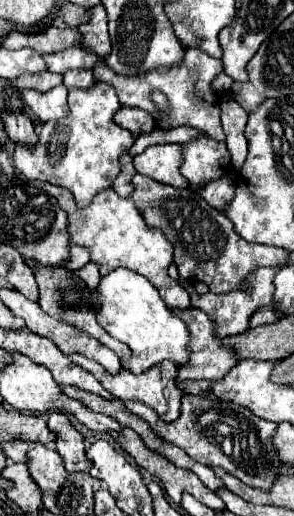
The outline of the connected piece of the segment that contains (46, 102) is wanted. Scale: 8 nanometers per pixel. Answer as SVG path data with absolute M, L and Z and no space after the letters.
M63 84L51 88L49 92L39 92L39 90L21 90L21 96L25 104L37 114L41 122L55 120L67 116L67 88Z

